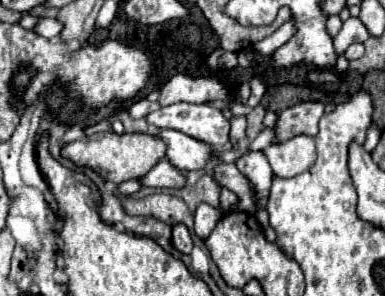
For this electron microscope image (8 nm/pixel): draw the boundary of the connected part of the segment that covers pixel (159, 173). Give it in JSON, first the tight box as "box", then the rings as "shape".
{"box":[140,160,186,188],"shape":[[[160,160],[150,172],[146,172],[140,178],[140,186],[152,186],[152,188],[182,188],[186,182],[184,172],[176,172],[168,160]]]}

